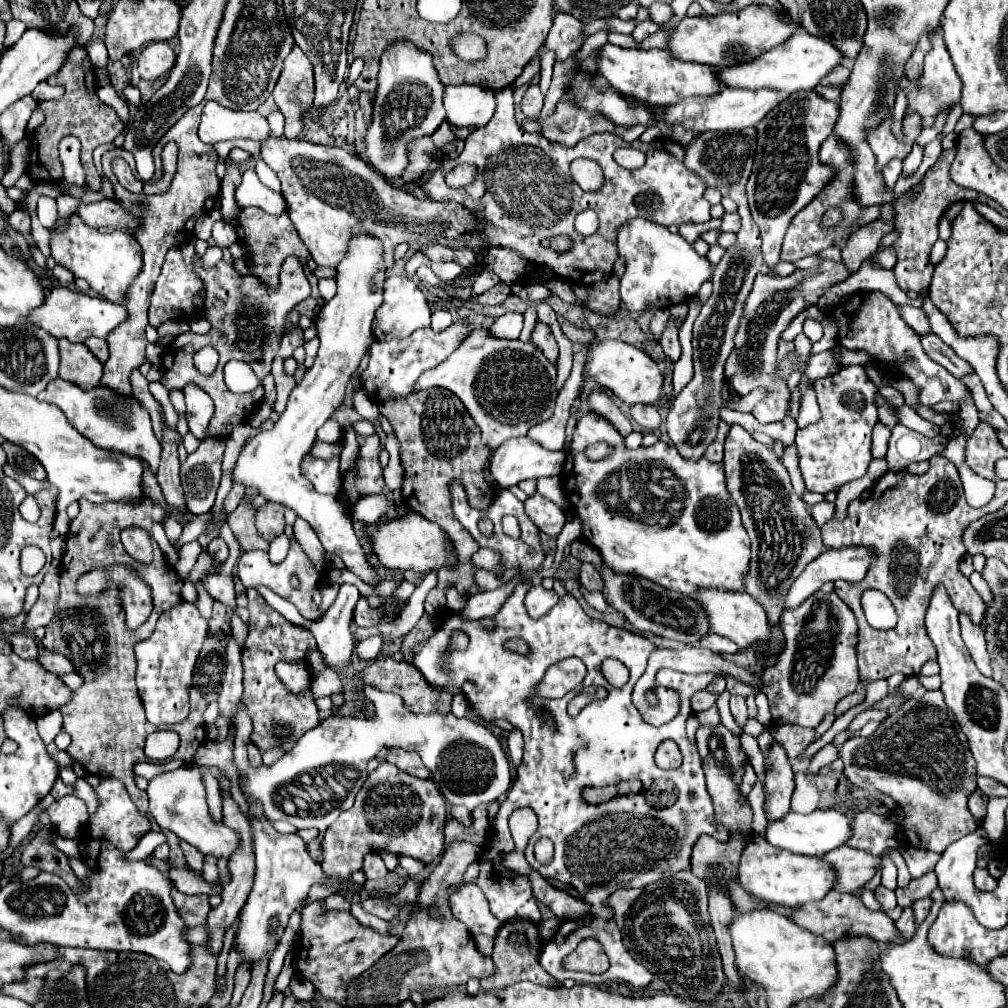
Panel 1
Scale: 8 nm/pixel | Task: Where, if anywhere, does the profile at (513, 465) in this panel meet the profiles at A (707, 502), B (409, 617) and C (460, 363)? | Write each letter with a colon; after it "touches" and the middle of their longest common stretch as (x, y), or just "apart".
A: touches (563, 465)
B: apart
C: touches (508, 439)

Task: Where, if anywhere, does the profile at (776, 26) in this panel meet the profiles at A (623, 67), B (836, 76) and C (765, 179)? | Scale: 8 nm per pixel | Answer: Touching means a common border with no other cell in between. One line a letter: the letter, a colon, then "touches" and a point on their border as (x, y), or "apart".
A: touches (688, 61)
B: apart
C: apart

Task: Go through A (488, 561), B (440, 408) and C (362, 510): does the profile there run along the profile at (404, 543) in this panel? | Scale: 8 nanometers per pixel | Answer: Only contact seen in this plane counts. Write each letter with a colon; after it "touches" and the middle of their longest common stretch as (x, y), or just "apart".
A: apart
B: touches (444, 533)
C: touches (375, 521)

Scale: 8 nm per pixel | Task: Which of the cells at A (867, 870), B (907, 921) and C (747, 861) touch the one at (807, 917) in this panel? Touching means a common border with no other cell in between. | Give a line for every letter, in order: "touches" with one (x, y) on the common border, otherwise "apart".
A: touches (843, 892)
B: touches (899, 930)
C: touches (812, 901)

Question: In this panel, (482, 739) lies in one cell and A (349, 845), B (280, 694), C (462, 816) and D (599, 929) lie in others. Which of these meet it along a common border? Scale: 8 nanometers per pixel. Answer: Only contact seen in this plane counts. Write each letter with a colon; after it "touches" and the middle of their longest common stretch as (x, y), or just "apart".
A: touches (349, 807)
B: touches (250, 719)
C: touches (462, 805)
D: touches (505, 795)

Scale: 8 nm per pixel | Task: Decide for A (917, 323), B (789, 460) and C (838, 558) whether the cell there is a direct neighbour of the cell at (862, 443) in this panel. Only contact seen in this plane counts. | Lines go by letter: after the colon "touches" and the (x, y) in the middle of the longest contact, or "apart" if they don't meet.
A: apart
B: touches (800, 465)
C: apart

